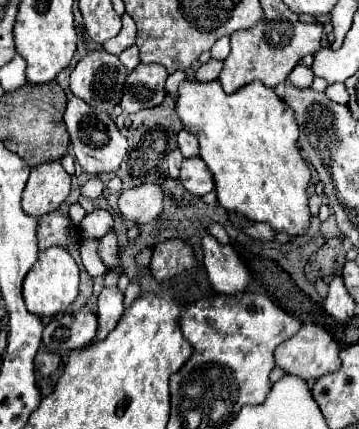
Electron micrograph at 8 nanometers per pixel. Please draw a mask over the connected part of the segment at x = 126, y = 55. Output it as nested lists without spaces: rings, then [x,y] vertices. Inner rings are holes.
[[[135,45],[127,47],[121,55],[119,55],[121,63],[127,67],[127,71],[133,71],[137,65],[139,65],[139,49]]]

